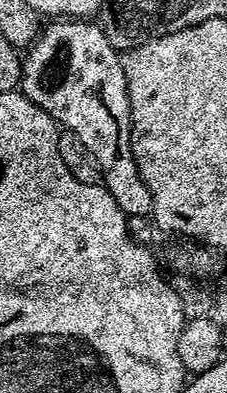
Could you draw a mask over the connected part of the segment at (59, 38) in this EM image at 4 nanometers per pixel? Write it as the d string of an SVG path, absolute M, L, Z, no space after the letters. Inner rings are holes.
M49 21L23 55L19 89L88 149L104 177L102 185L125 216L135 219L151 215L150 188L146 188L138 164L134 164L130 144L132 121L124 64L95 21Z

